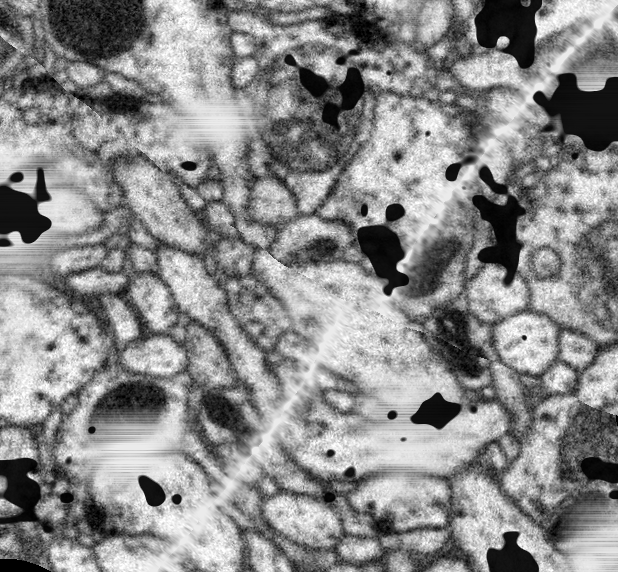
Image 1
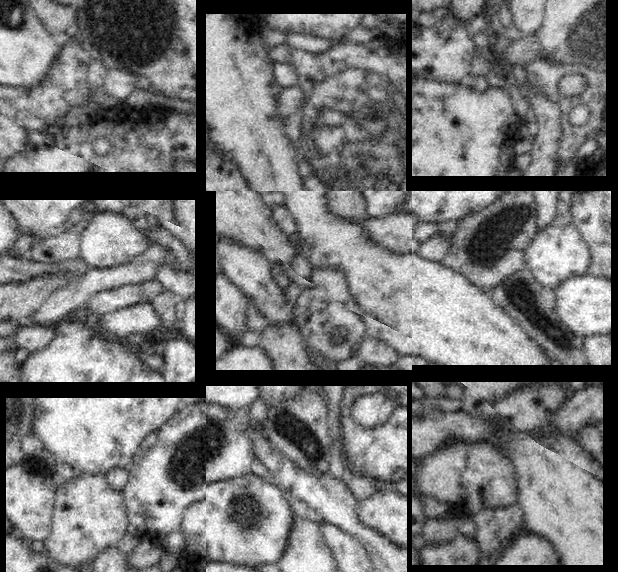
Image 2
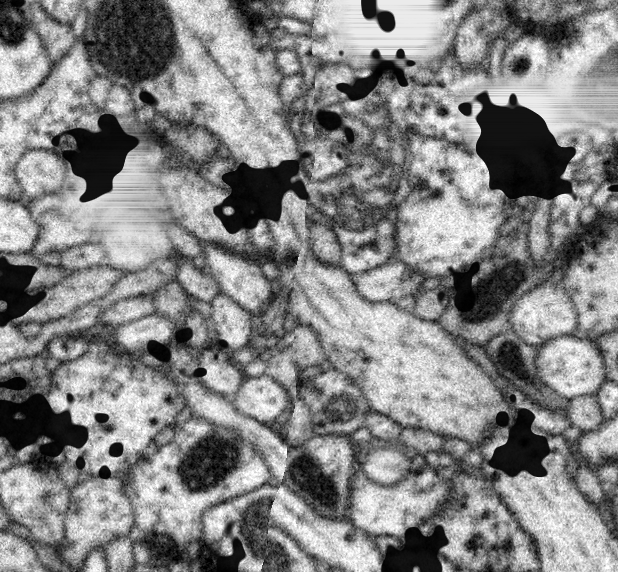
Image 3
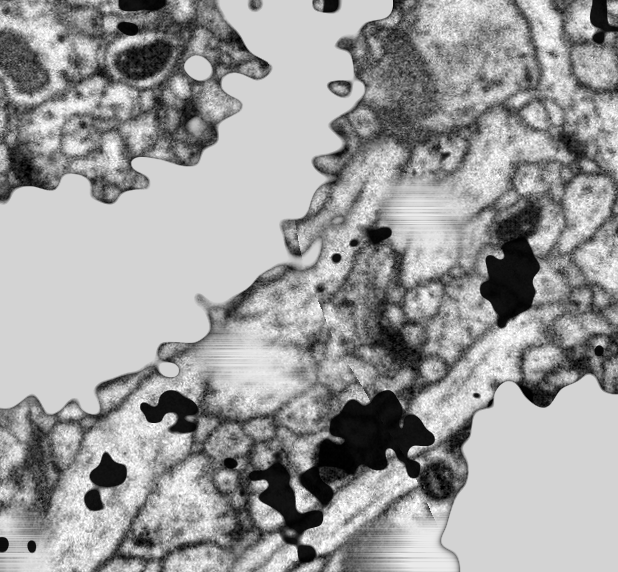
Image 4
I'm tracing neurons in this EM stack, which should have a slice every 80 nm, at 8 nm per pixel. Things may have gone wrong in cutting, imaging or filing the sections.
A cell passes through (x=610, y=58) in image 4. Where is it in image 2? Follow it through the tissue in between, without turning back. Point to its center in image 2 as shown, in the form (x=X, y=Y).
(x=56, y=18)

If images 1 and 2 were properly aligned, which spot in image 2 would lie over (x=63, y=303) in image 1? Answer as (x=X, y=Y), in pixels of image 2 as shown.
(x=117, y=339)

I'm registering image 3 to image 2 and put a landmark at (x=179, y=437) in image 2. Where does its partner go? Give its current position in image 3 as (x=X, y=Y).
(x=190, y=437)

